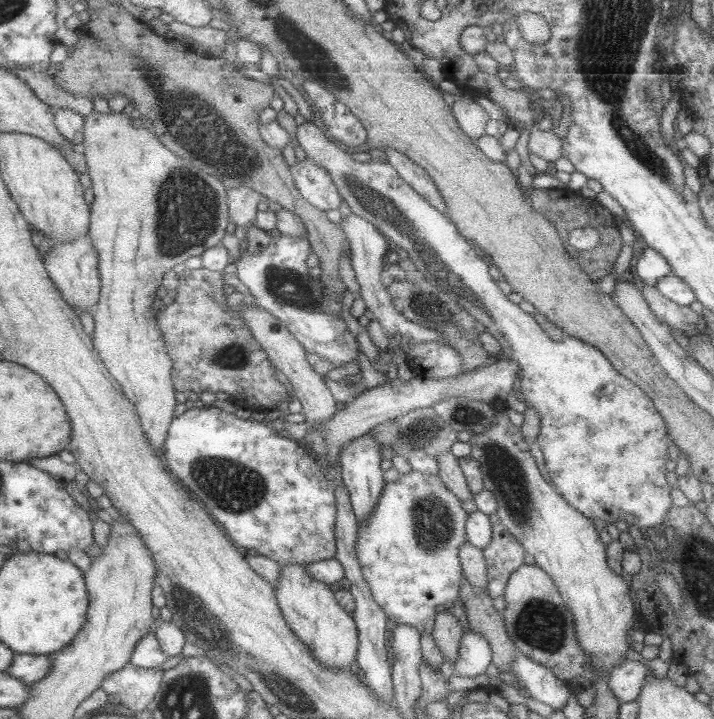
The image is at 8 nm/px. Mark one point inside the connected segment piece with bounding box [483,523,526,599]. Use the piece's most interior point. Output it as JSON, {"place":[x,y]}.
{"place":[504,555]}

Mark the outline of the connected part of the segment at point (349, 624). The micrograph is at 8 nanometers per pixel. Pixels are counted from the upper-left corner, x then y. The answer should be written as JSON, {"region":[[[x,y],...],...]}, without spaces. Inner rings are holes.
{"region":[[[287,564],[283,566],[282,577],[277,585],[277,595],[283,607],[284,614],[287,615],[288,622],[292,629],[296,631],[299,638],[306,642],[316,657],[328,667],[334,669],[349,669],[355,661],[359,651],[359,630],[356,626],[354,615],[339,601],[337,592],[326,582],[321,582],[310,573],[306,564]]]}

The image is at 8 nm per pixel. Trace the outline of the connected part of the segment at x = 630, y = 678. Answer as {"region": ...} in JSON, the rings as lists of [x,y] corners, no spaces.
{"region":[[[626,659],[626,662],[616,665],[608,675],[608,688],[620,703],[637,700],[644,683],[648,669],[640,662]]]}

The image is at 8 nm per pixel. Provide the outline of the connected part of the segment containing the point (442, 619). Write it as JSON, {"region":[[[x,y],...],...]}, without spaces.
{"region":[[[448,608],[439,609],[435,616],[431,636],[435,644],[439,647],[445,662],[456,665],[459,658],[459,644],[465,631],[457,617]]]}

